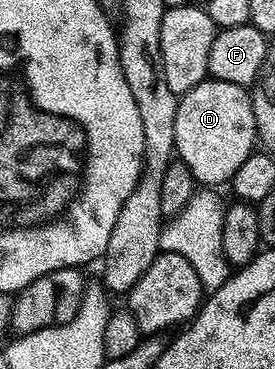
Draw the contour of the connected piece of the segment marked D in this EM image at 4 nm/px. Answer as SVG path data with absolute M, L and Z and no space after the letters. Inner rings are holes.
M207 78L192 90L181 93L176 110L174 150L199 185L218 186L214 184L233 181L244 158L255 151L257 135L254 102L243 85Z

